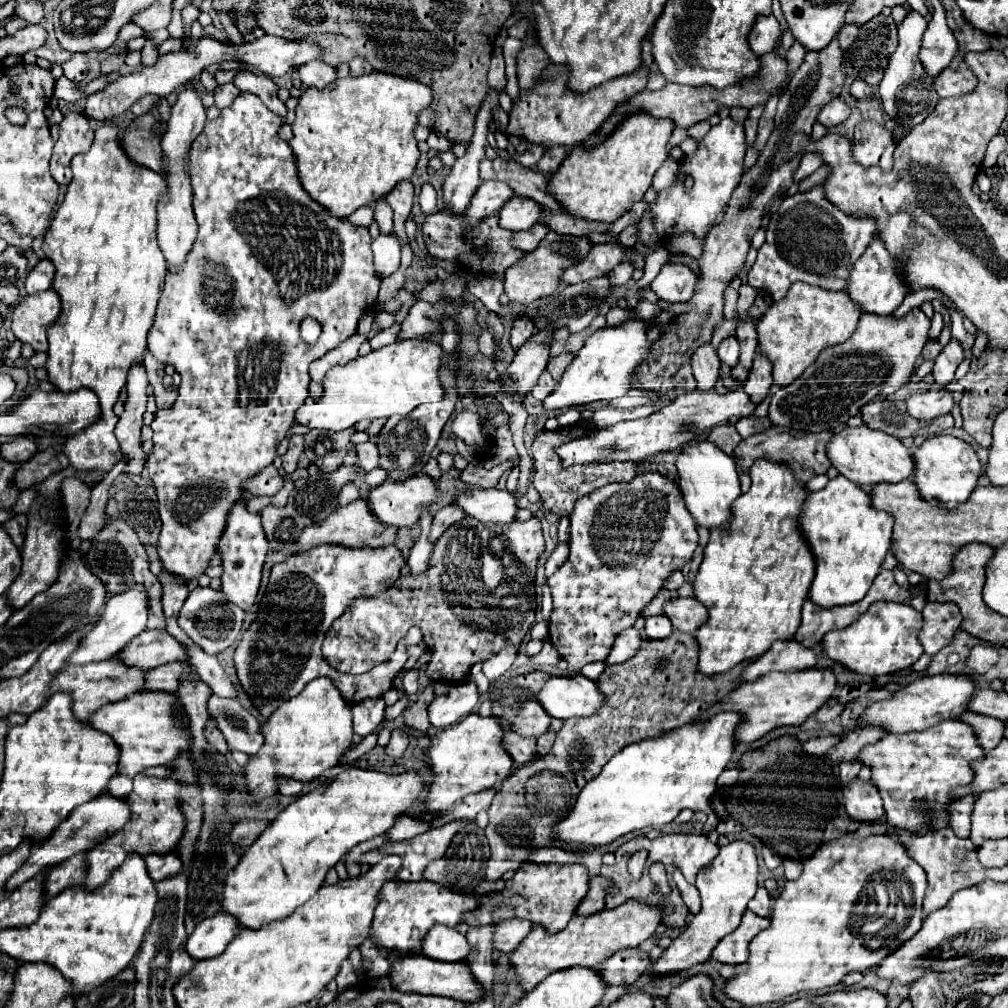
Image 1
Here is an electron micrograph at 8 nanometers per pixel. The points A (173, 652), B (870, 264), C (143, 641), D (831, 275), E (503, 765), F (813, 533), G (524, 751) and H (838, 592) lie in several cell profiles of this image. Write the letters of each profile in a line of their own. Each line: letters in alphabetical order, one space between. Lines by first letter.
A C
B
D
E
F H
G

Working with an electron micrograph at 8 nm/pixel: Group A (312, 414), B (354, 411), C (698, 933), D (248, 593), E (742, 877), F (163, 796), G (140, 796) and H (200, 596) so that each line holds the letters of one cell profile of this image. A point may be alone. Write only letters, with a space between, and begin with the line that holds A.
A B
C E
D
F G
H

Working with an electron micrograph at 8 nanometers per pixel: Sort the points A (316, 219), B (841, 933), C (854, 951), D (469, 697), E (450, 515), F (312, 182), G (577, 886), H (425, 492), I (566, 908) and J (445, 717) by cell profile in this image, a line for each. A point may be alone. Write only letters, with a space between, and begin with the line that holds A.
A
B C
D J
E
F
G I
H

